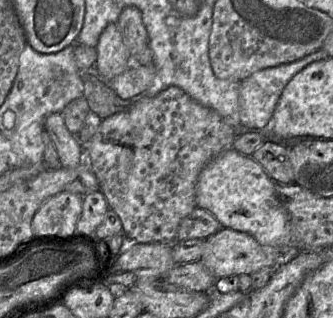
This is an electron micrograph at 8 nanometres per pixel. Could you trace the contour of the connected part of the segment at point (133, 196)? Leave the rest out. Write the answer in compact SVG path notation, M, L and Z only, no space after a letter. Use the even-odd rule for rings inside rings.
M170 86L153 97L140 96L134 99L133 104L126 110L111 115L101 121L98 130L91 140L82 146L84 159L97 178L99 190L104 194L108 206L115 211L122 222L122 233L130 243L173 243L176 240L177 230L181 221L189 215L196 204L196 187L198 177L203 168L222 152L231 149L236 133L230 121L222 117L215 110L206 107L191 98L177 86Z

